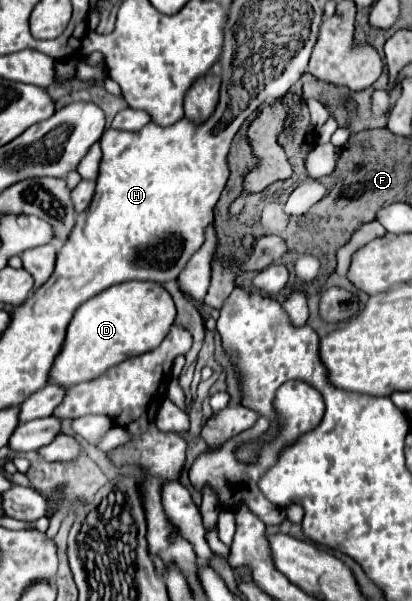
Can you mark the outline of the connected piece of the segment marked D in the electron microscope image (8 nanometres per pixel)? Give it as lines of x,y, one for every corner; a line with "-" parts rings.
123,282
93,296
77,308
65,336
65,344
53,364
51,380
73,386
93,380
137,354
157,348
171,330
177,310
171,294
159,282

